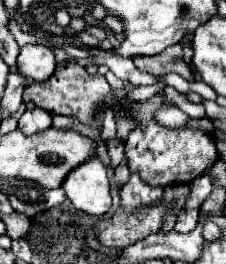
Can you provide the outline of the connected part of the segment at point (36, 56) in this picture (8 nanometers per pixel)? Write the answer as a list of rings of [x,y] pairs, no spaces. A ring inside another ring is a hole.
[[[27,44],[21,48],[21,54],[17,58],[17,68],[21,74],[35,82],[45,82],[55,72],[55,56],[53,48],[43,44]]]

